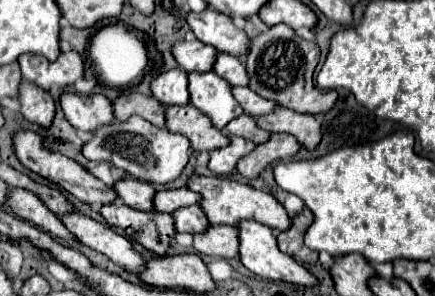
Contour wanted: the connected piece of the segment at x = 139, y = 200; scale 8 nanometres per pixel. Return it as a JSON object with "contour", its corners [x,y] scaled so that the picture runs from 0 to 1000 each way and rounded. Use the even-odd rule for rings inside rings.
{"contour":[[[287,605],[264,618],[264,645],[287,693],[320,713],[352,713],[352,625],[320,605]]]}

